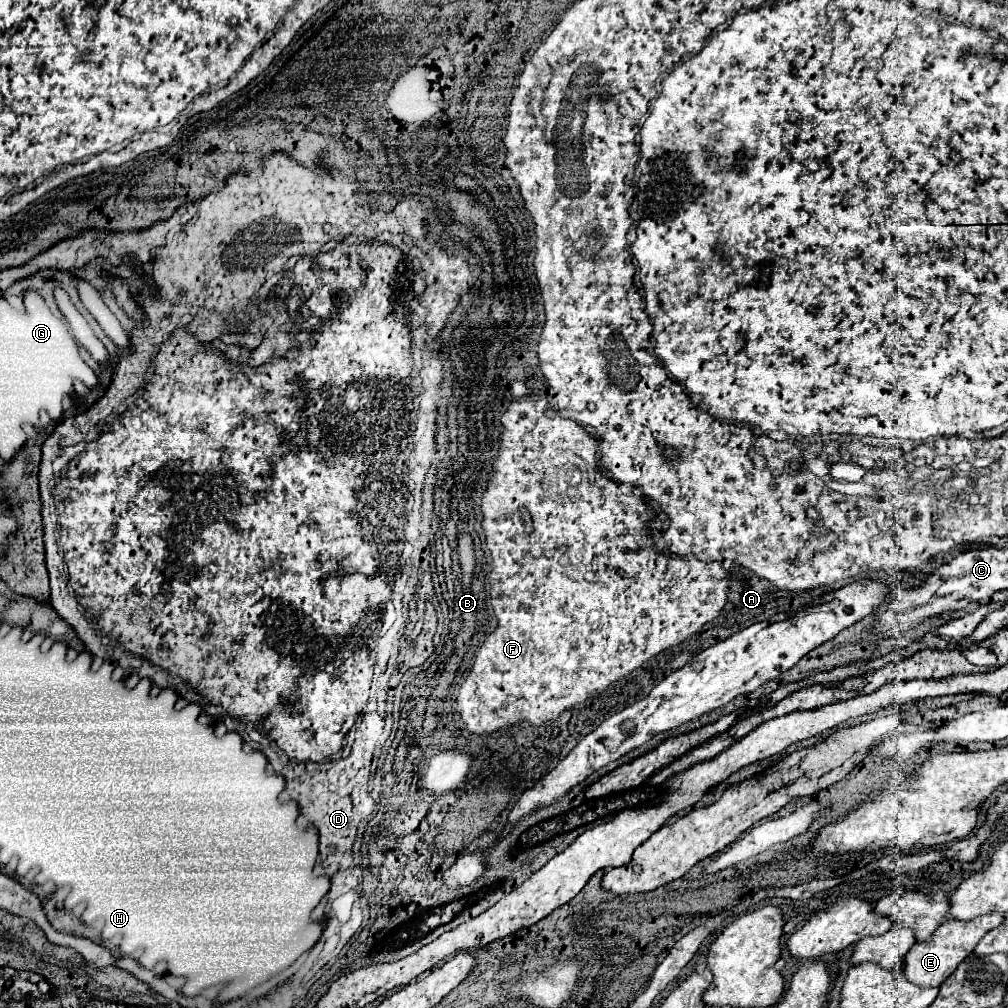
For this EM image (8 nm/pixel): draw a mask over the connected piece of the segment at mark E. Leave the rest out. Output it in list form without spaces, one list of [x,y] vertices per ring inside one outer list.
[[[989,912],[985,916],[977,916],[977,920],[945,920],[933,932],[933,936],[929,936],[929,940],[917,942],[909,950],[905,966],[903,966],[903,972],[905,972],[903,976],[917,986],[925,986],[925,988],[941,986],[941,982],[949,974],[955,972],[959,962],[973,952],[973,948],[977,946],[977,940],[981,940],[981,936],[985,936],[985,932],[997,928],[997,924],[1001,924],[1001,920],[1005,920],[1005,916],[999,912]]]

